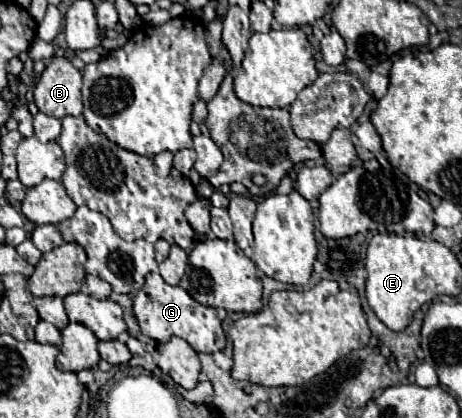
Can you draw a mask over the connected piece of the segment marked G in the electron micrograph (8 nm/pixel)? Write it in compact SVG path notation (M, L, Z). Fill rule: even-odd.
M159 273L147 275L145 285L133 297L133 313L139 321L141 333L155 339L157 343L165 343L171 337L181 337L197 353L217 353L225 349L225 333L217 317L217 311L213 307L197 303L183 287L165 283L165 279Z

